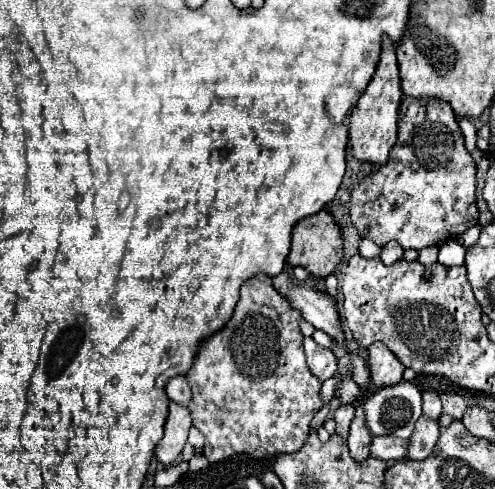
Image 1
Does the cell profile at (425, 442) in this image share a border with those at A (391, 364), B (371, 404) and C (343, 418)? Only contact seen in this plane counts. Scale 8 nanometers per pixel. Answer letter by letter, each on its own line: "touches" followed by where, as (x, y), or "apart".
A: apart
B: touches (414, 426)
C: apart

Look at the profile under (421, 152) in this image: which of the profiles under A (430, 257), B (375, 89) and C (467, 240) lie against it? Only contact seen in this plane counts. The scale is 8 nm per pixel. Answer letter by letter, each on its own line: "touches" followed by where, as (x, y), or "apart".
A: touches (428, 245)
B: touches (396, 134)
C: touches (467, 229)

